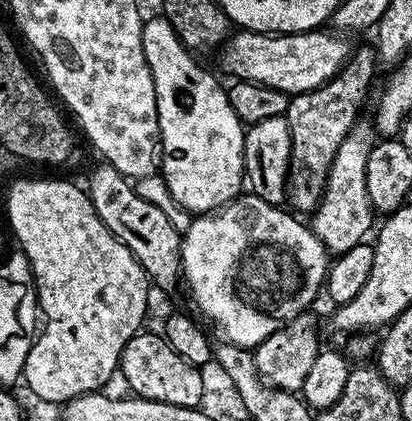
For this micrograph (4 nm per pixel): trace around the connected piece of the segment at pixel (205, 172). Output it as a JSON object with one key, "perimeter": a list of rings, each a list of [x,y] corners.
{"perimeter":[[[163,16],[148,18],[142,28],[142,52],[152,73],[152,83],[156,93],[156,111],[160,125],[160,145],[162,147],[162,177],[170,196],[178,200],[184,210],[199,216],[215,212],[227,206],[241,193],[246,182],[244,172],[244,131],[240,118],[230,108],[228,91],[208,70],[203,70],[195,62],[193,55],[180,43],[174,28]]]}

